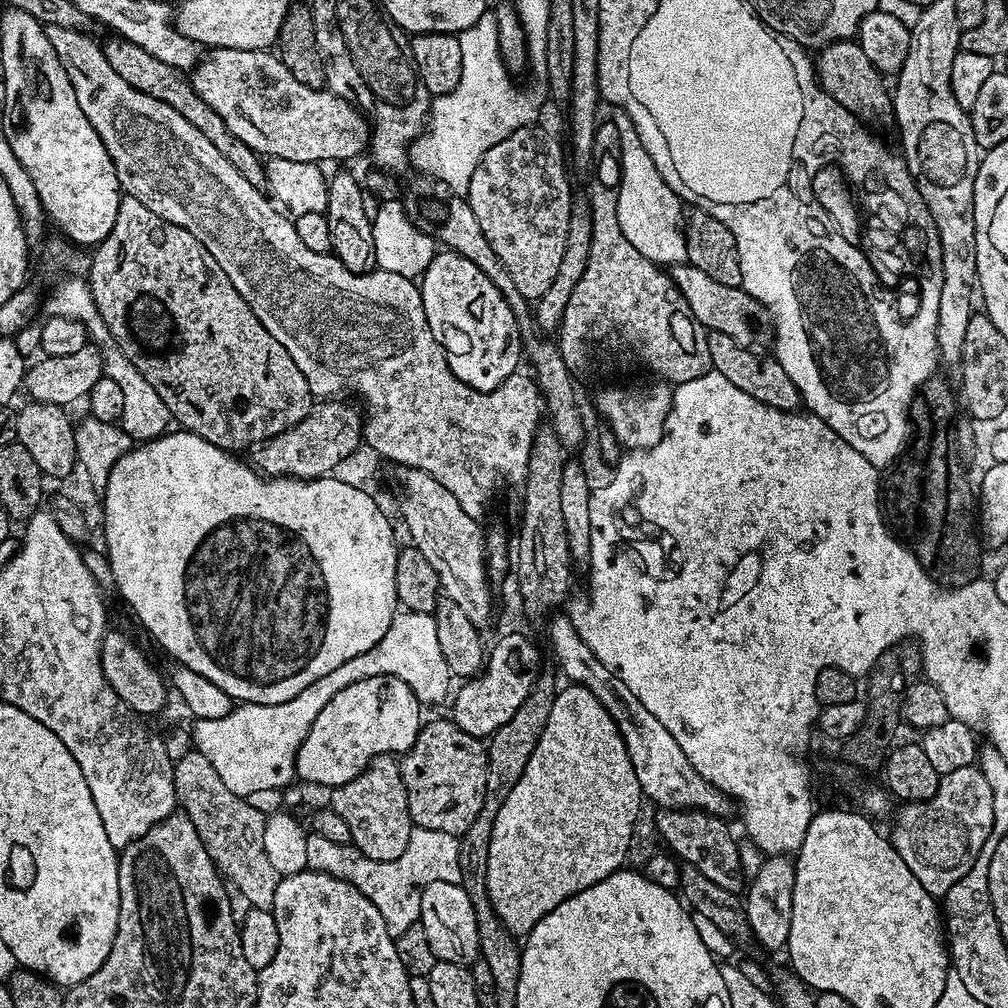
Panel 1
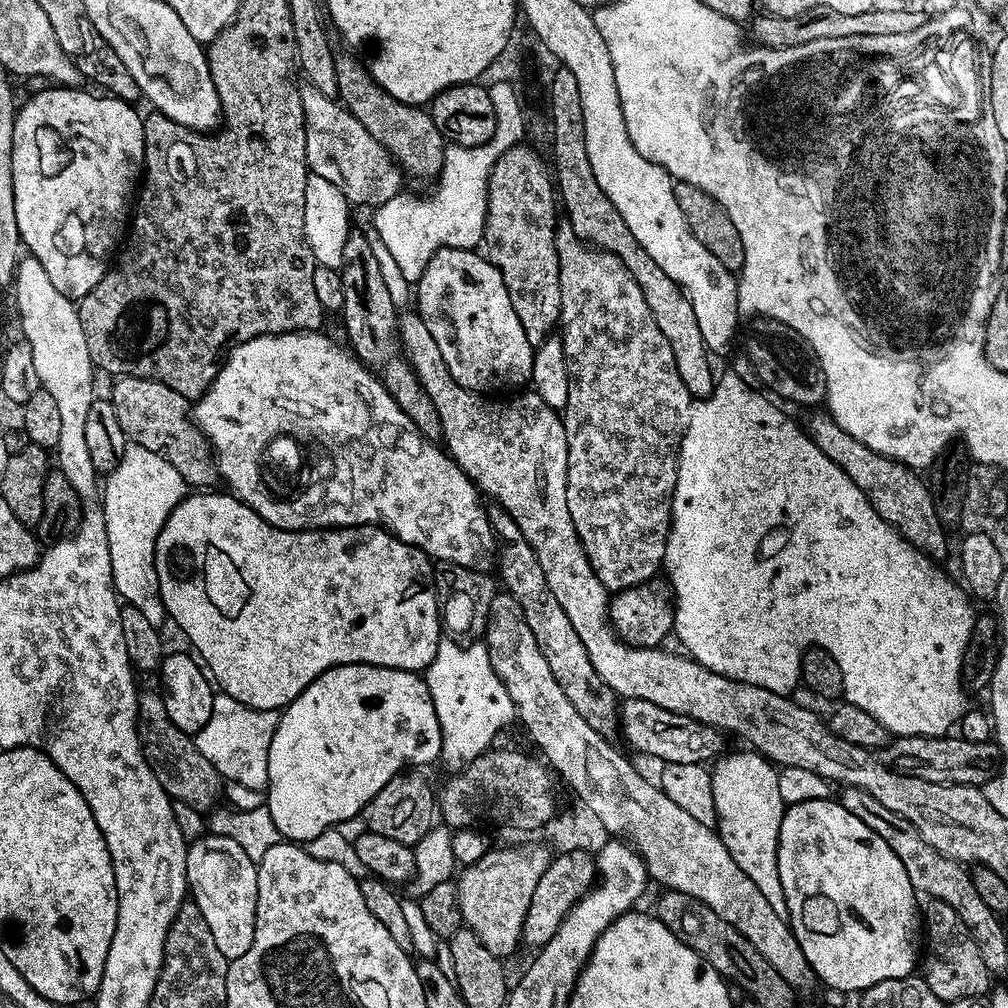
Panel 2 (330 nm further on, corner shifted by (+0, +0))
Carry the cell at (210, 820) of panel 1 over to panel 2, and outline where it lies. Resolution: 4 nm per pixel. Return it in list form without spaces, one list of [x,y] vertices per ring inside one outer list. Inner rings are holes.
[[[141,691],[136,702],[136,729],[142,754],[162,790],[173,801],[185,804],[201,814],[217,807],[222,796],[222,777],[198,750],[195,739],[174,726],[167,717],[166,706],[159,691]],[[218,799],[219,800],[216,800]]]

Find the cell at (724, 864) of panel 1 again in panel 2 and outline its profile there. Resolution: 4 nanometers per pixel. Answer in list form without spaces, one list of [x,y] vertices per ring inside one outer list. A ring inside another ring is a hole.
[[[499,506],[488,508],[488,519],[492,521],[492,531],[498,541],[498,572],[500,568],[501,576],[499,579],[502,584],[502,579],[504,579],[504,584],[508,587],[505,589],[516,599],[518,606],[522,606],[526,626],[530,626],[530,634],[534,634],[534,642],[538,642],[538,650],[542,650],[542,658],[546,658],[546,663],[554,673],[558,686],[562,686],[562,691],[566,693],[566,699],[572,703],[574,710],[578,710],[578,714],[582,714],[582,718],[586,718],[587,724],[599,736],[611,737],[611,732],[617,731],[621,709],[621,701],[616,692],[610,690],[610,686],[606,686],[606,682],[602,682],[598,670],[594,670],[594,662],[590,662],[590,654],[586,654],[586,646],[582,646],[582,638],[578,638],[570,618],[566,618],[566,610],[562,610],[558,598],[554,598],[554,590],[550,590],[550,582],[546,582],[546,574],[542,574],[542,565],[538,562],[538,554],[534,554],[530,542],[526,542],[522,530],[518,530],[516,523]]]

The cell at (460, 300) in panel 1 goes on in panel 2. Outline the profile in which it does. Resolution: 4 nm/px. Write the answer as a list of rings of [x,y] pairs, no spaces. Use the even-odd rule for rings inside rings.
[[[440,248],[430,258],[429,264],[425,266],[425,270],[420,280],[414,288],[414,300],[420,303],[418,314],[426,322],[426,330],[430,330],[430,334],[434,334],[434,342],[438,342],[438,350],[442,350],[442,358],[446,362],[446,366],[450,370],[450,374],[464,388],[470,388],[473,392],[481,394],[496,394],[499,388],[516,388],[519,384],[527,385],[532,378],[532,353],[534,345],[526,338],[526,330],[522,330],[522,322],[518,322],[518,314],[514,314],[514,306],[510,306],[510,294],[506,290],[506,282],[502,282],[502,274],[492,265],[491,260],[483,255],[479,256],[479,251],[469,250],[466,248]]]

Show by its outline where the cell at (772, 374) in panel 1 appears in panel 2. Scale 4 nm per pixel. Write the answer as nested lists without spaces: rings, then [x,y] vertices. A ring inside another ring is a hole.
[[[816,410],[806,423],[806,431],[812,441],[834,462],[846,475],[866,494],[870,506],[891,526],[906,542],[910,542],[919,552],[929,556],[931,560],[944,562],[948,556],[948,536],[945,525],[940,523],[936,507],[932,501],[932,489],[926,483],[925,477],[918,474],[917,469],[908,468],[894,458],[884,456],[880,452],[870,450],[854,434],[846,434],[842,426],[827,410]]]

